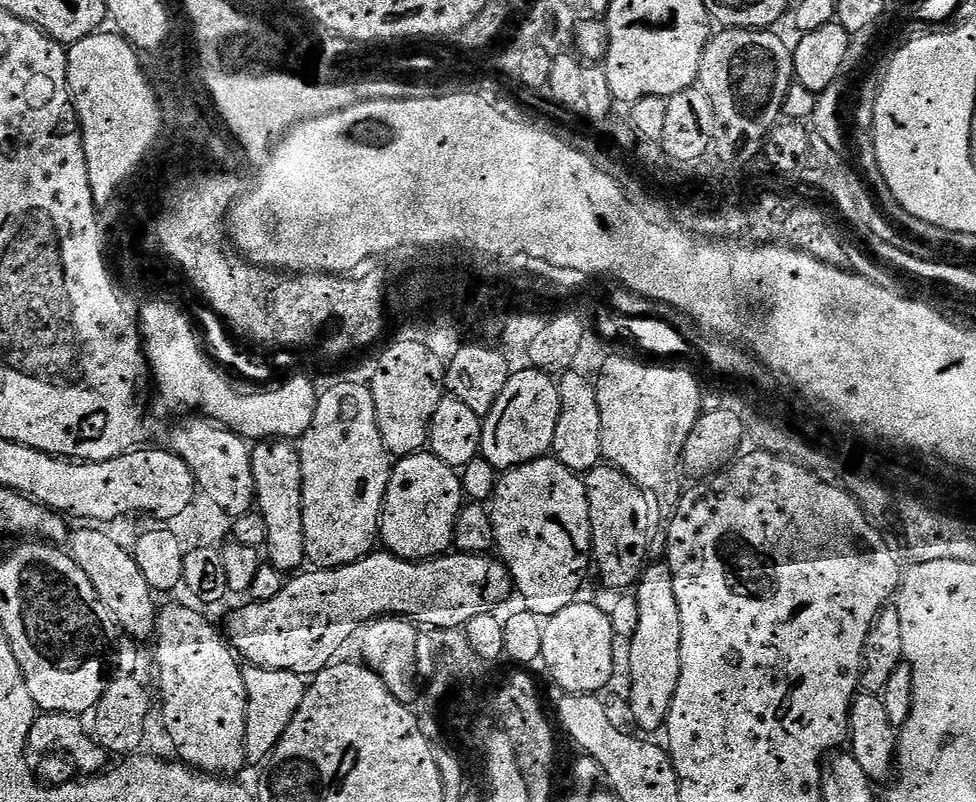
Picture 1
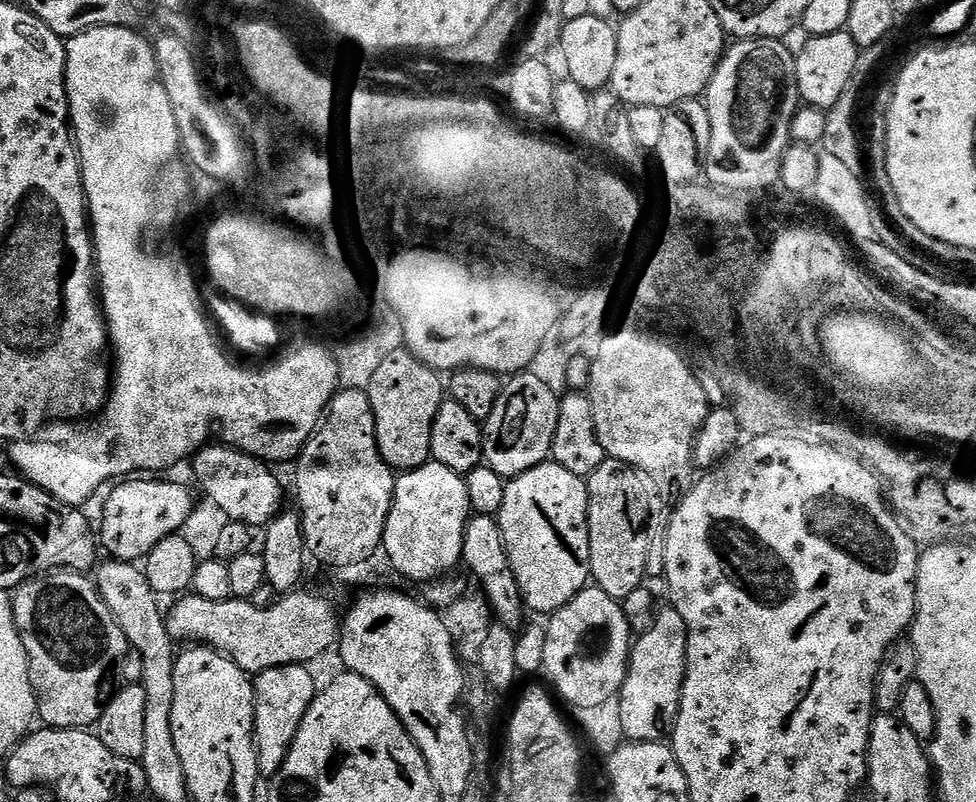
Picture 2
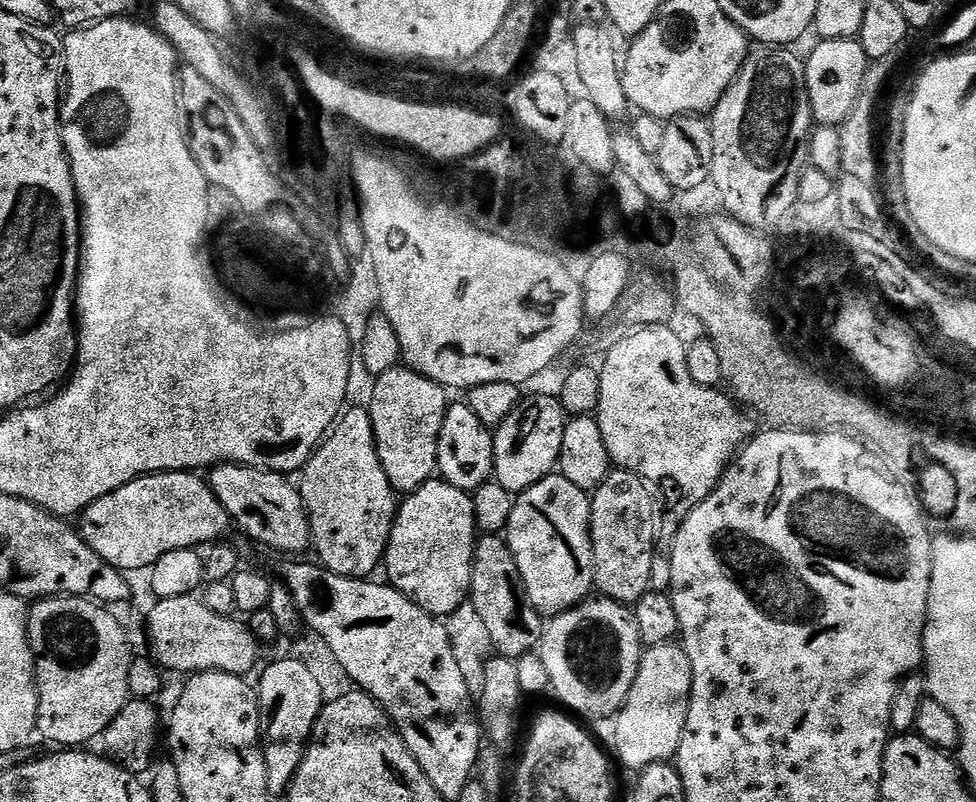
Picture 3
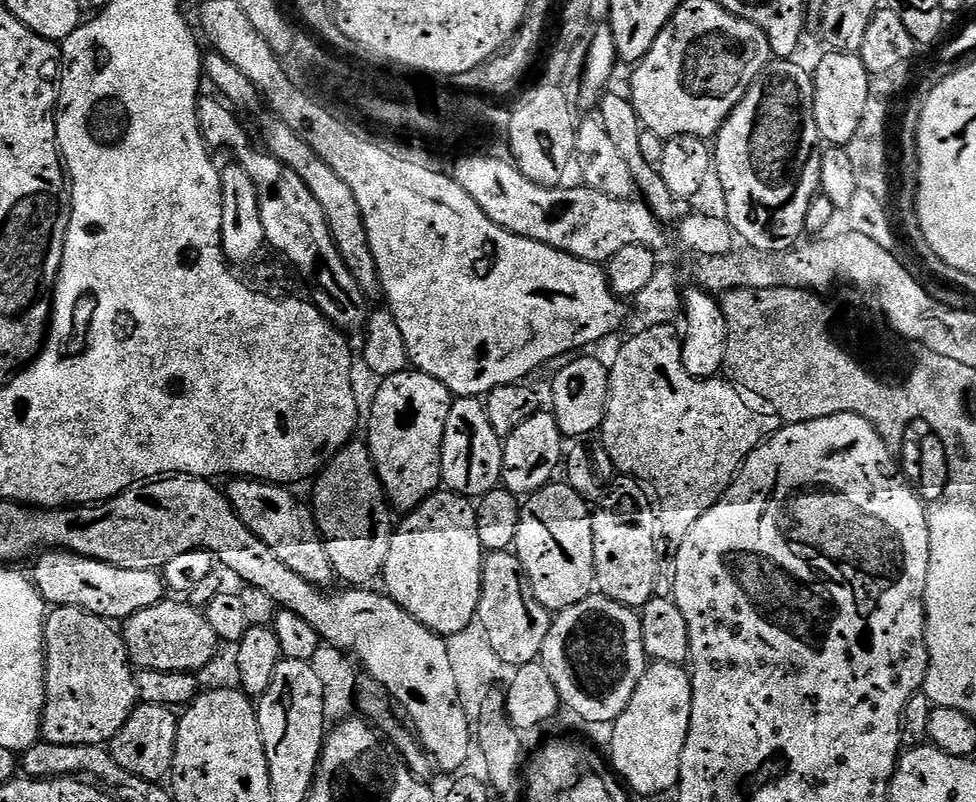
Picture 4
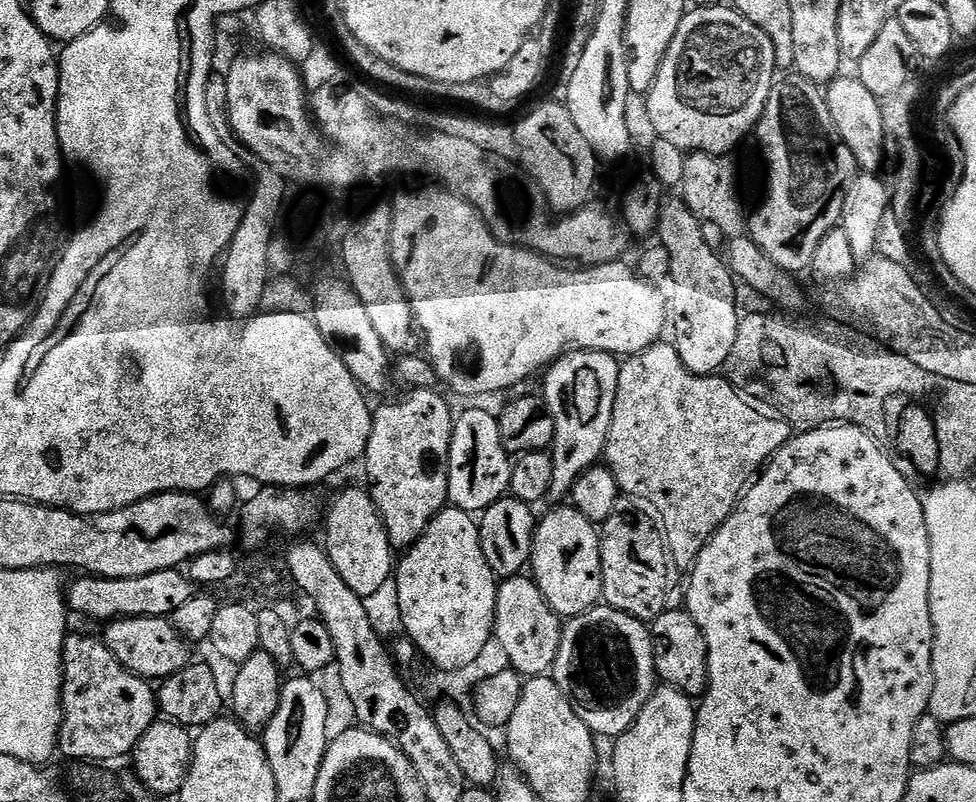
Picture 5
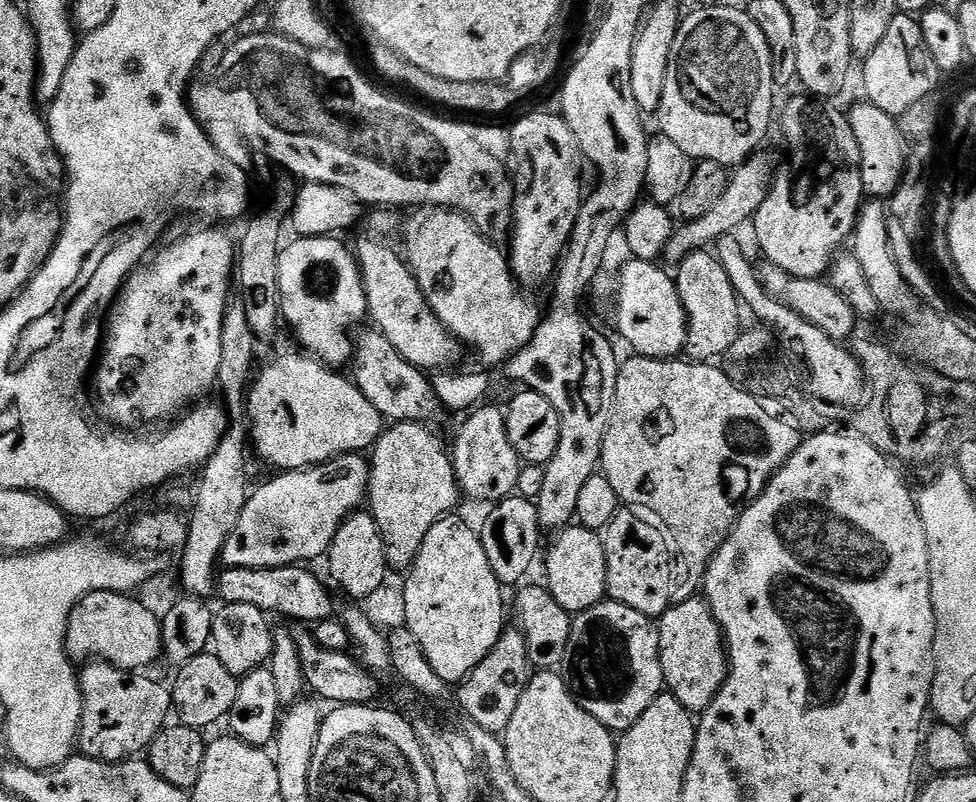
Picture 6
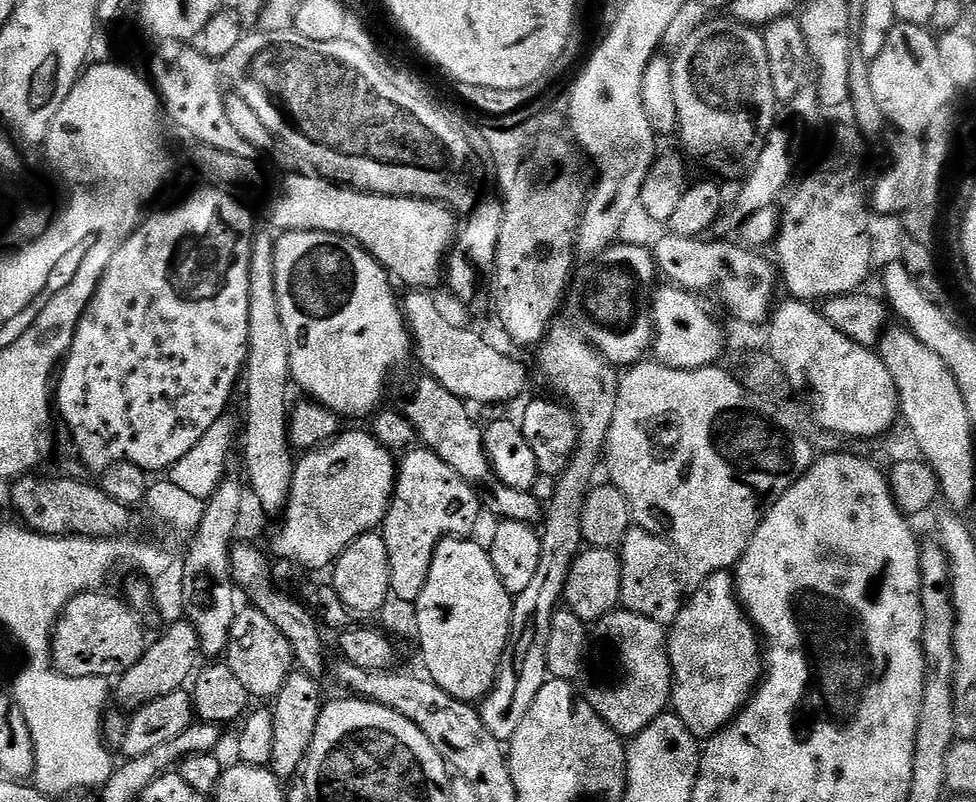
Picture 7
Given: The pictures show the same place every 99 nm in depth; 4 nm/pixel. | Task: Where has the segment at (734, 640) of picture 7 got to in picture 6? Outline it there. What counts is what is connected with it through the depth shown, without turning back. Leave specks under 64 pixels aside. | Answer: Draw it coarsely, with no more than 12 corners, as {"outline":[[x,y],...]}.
{"outline":[[703,598],[659,617],[667,691],[703,714],[728,678]]}

